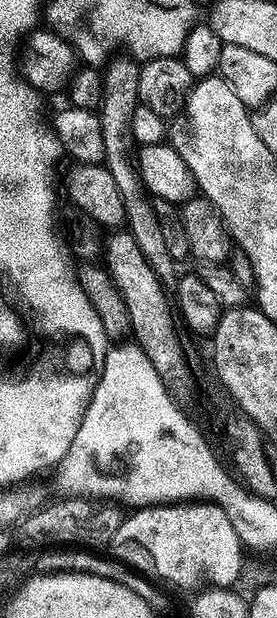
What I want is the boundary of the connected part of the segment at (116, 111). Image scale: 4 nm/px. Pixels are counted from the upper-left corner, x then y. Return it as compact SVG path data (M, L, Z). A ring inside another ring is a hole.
M113 54L103 64L100 76L101 99L98 114L101 123L102 145L104 146L102 163L108 168L110 177L114 177L114 182L118 185L118 193L122 193L126 229L134 237L134 241L138 241L138 249L142 251L146 265L156 274L161 287L172 289L175 288L178 278L176 259L168 252L168 239L164 236L164 227L160 224L155 209L152 208L153 202L150 200L148 192L144 190L140 172L136 170L134 164L134 140L130 121L134 109L140 103L138 83L141 64L133 59L131 54L123 54Z

